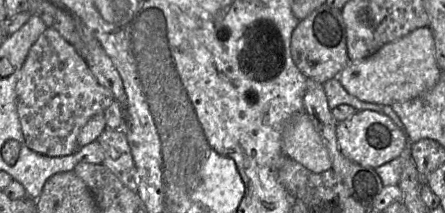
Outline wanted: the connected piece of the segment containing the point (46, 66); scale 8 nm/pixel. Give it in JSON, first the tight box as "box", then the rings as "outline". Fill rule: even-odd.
{"box":[16,28,113,157],"outline":[[[47,28],[31,46],[16,83],[16,108],[29,149],[41,155],[60,157],[74,153],[78,148],[77,137],[82,127],[95,115],[104,113],[113,103],[111,91],[100,85],[84,59],[56,30]]]}

